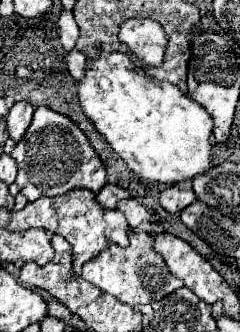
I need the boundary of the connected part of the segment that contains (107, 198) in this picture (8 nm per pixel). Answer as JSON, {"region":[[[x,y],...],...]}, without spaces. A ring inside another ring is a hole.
{"region":[[[106,184],[106,186],[96,194],[98,204],[104,206],[104,208],[108,208],[108,210],[110,210],[110,208],[116,208],[118,200],[122,200],[122,198],[130,198],[130,194],[128,194],[128,190],[120,188],[120,186],[116,186],[116,184]]]}

